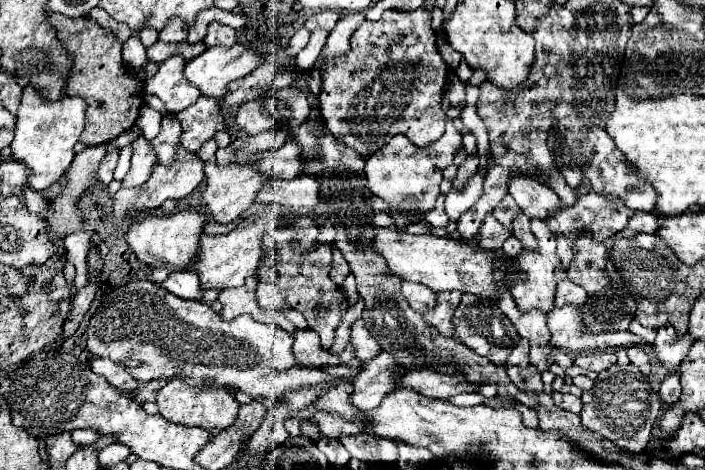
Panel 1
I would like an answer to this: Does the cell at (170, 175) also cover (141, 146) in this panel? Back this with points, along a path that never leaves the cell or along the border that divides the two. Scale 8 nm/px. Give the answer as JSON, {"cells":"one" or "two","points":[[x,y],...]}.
{"cells":"two","points":[[123,187],[143,186],[151,177],[152,171],[158,163]]}

